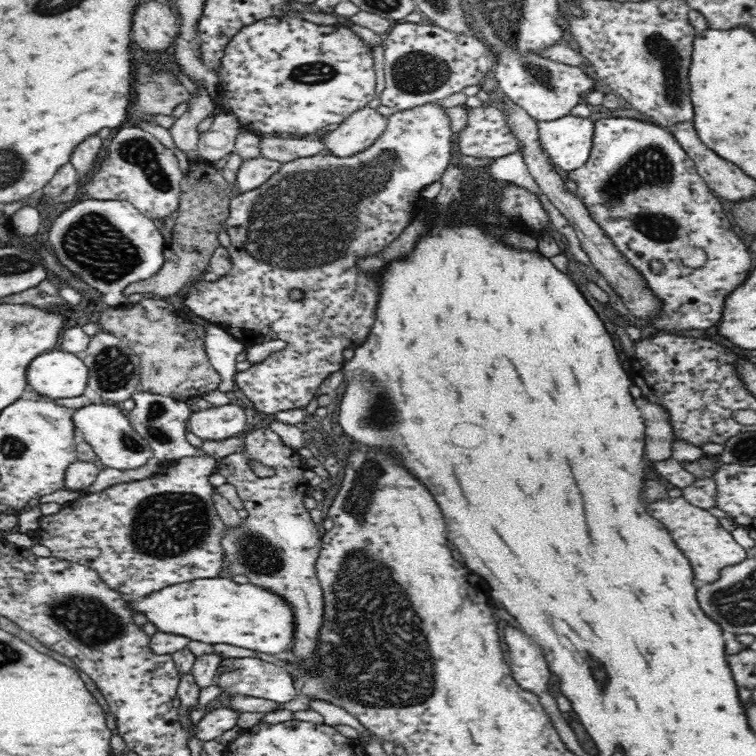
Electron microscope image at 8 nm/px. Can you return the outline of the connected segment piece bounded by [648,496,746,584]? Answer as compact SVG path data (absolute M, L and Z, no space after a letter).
M666 497L654 504L648 504L650 516L660 520L672 534L674 542L688 557L694 574L702 582L716 582L720 578L720 570L726 566L734 566L746 559L745 548L734 540L732 533L724 529L717 517L708 510L690 504L684 497Z

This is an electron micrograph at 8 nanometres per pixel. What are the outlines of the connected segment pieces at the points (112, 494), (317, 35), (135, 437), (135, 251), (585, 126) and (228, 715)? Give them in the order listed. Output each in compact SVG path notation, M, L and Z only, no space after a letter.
M208 455L160 462L156 472L145 479L117 483L102 491L84 494L66 504L60 512L43 515L32 535L38 538L39 544L49 548L52 556L92 567L108 587L131 600L144 598L173 584L214 578L216 572L222 572L220 541L226 532L213 503L214 486L208 481L216 468L217 459Z
M289 14L280 18L264 18L248 26L244 26L234 38L226 45L224 56L220 58L220 70L218 70L219 92L218 100L222 109L232 110L238 117L244 130L252 131L254 134L273 134L275 136L284 132L295 135L307 135L315 133L316 130L330 126L330 124L340 124L344 122L355 110L365 107L368 102L374 100L376 95L376 70L372 61L372 47L366 45L360 36L356 35L349 27L337 22L335 25L318 25L300 17Z
M92 404L74 411L73 425L82 430L84 440L92 446L106 468L116 470L138 468L153 459L153 450L148 441L136 432L118 405Z
M115 199L84 200L72 208L64 210L53 220L48 232L49 247L54 250L59 266L68 268L72 275L86 283L89 288L97 290L101 301L112 307L130 304L124 290L128 285L147 281L163 267L167 252L163 235L154 225L153 219L142 215L130 202Z
M564 115L550 122L538 123L538 136L543 150L556 167L563 174L581 168L589 160L594 137L594 121L589 117Z
M220 707L208 711L207 714L197 723L191 726L195 729L191 732L200 740L211 741L218 736L222 736L226 730L230 730L236 726L240 713L230 707Z

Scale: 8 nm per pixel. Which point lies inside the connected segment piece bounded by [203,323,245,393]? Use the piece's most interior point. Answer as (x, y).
(222, 348)

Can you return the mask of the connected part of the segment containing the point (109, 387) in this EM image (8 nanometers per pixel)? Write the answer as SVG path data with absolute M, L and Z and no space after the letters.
M103 330L101 333L92 335L86 350L83 350L80 357L88 367L87 386L103 400L120 404L138 390L141 377L139 358L126 342L112 333Z

